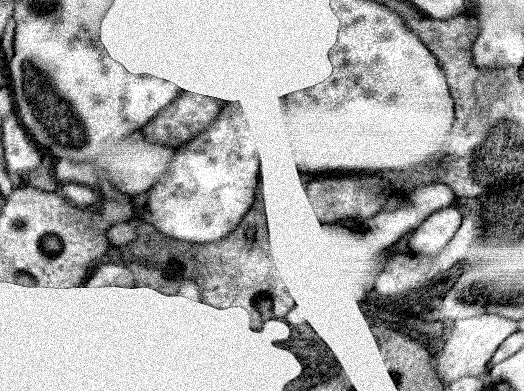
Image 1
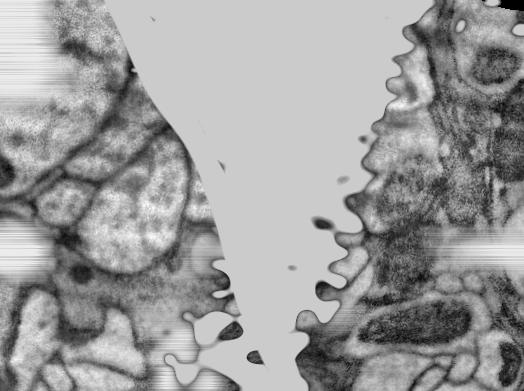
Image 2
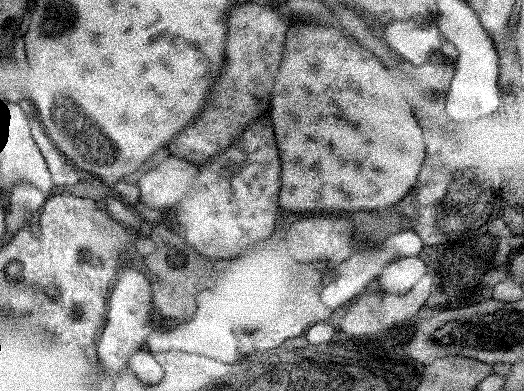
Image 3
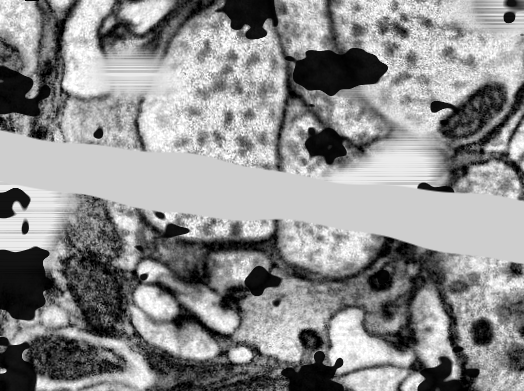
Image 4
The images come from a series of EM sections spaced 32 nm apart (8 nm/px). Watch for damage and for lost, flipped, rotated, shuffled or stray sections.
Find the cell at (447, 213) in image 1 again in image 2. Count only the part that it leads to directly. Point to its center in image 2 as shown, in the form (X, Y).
(345, 267)

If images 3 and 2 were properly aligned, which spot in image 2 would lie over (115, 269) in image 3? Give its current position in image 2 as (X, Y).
(20, 283)

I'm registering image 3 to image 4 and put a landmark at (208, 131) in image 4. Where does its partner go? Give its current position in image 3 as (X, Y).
(352, 158)

